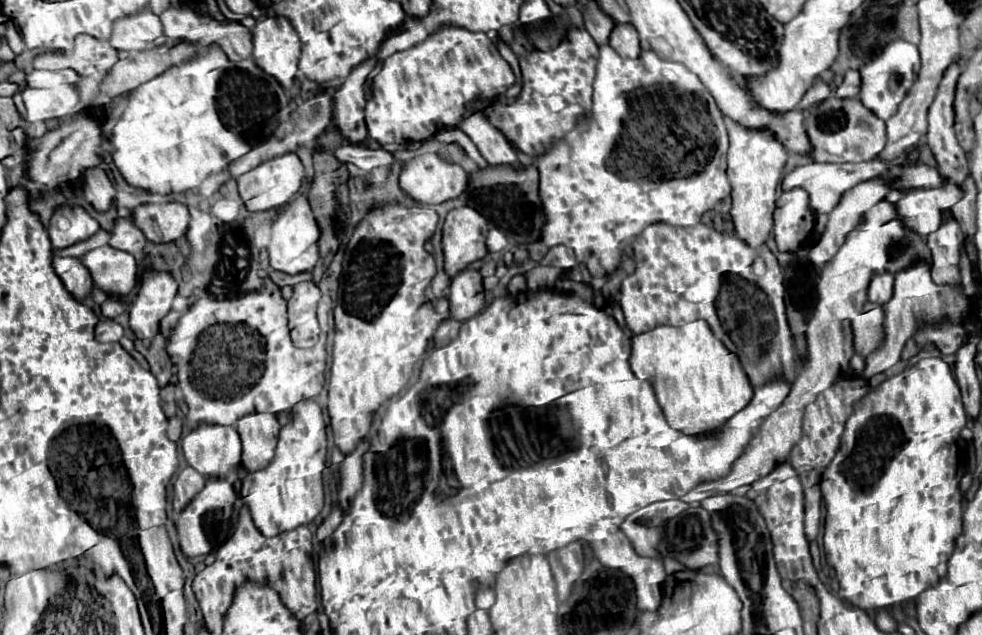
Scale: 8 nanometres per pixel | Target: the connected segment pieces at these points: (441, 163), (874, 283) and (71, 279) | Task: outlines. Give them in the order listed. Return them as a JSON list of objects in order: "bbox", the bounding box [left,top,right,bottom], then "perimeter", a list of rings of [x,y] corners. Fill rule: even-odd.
[{"bbox":[399,154,469,204],"perimeter":[[[421,154],[405,164],[399,184],[421,204],[441,204],[465,192],[469,174],[459,164],[449,164],[437,154]]]},{"bbox":[867,274,893,304],"perimeter":[[[875,274],[867,288],[867,300],[877,304],[887,304],[893,294],[893,274]]]},{"bbox":[53,258,93,300],"perimeter":[[[55,258],[53,268],[75,300],[83,300],[85,296],[91,296],[93,278],[79,258]]]}]

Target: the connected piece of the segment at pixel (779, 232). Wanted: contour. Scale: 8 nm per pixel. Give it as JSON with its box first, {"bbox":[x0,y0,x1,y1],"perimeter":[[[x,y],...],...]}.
{"bbox":[775,188,815,252],"perimeter":[[[803,188],[781,194],[775,210],[775,242],[779,252],[799,250],[815,226],[809,210],[809,194]]]}

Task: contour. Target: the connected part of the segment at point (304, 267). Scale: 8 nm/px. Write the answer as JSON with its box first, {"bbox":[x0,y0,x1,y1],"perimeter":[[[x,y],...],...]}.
{"bbox":[269,194,319,274],"perimeter":[[[297,194],[287,206],[283,206],[273,222],[271,242],[269,242],[269,264],[271,268],[285,272],[285,274],[301,274],[311,272],[319,254],[317,254],[317,240],[319,240],[319,226],[311,214],[311,206],[305,194]]]}

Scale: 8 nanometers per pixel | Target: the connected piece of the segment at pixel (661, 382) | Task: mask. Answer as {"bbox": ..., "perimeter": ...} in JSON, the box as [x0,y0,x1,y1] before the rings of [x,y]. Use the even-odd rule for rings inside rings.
{"bbox":[631,320,753,436],"perimeter":[[[703,320],[687,326],[657,326],[633,336],[631,350],[631,370],[637,378],[653,384],[669,426],[683,434],[709,436],[753,398],[753,388],[739,358],[715,338]]]}

